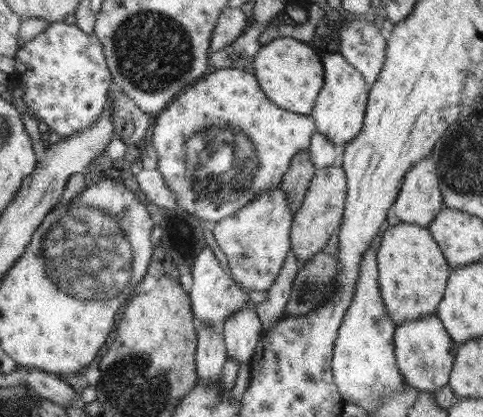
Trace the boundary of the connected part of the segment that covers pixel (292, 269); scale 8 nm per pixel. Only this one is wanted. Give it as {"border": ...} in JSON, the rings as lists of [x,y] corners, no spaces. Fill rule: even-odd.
{"border":[[[290,250],[273,286],[267,291],[266,300],[256,304],[254,309],[260,318],[263,334],[271,333],[273,327],[281,320],[283,313],[286,312],[291,290],[293,290],[293,281],[300,267],[301,264],[295,253]]]}

